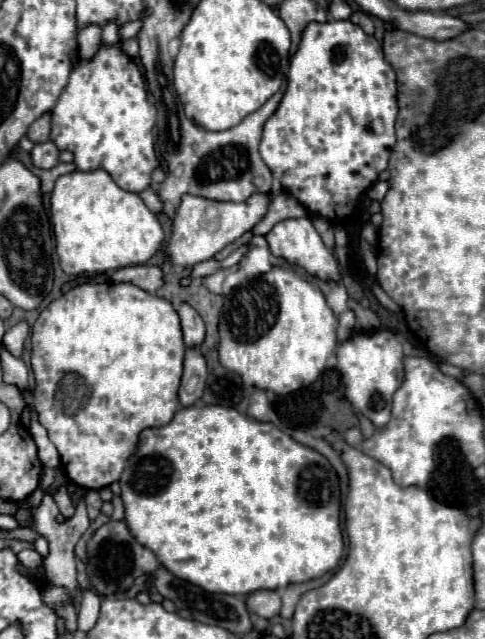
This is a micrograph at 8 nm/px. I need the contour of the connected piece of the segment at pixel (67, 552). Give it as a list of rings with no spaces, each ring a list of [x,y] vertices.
[[[45,495],[43,497],[43,503],[37,509],[31,509],[31,513],[33,513],[33,527],[49,541],[49,557],[43,559],[43,569],[45,569],[47,581],[51,581],[55,585],[63,585],[63,587],[71,589],[71,595],[75,595],[77,593],[77,571],[75,571],[75,555],[73,555],[73,549],[75,549],[79,537],[89,527],[89,517],[87,517],[87,511],[85,511],[85,501],[81,499],[77,503],[75,517],[69,519],[69,521],[65,521],[65,523],[53,521],[53,517],[51,517],[51,497],[49,495]]]

